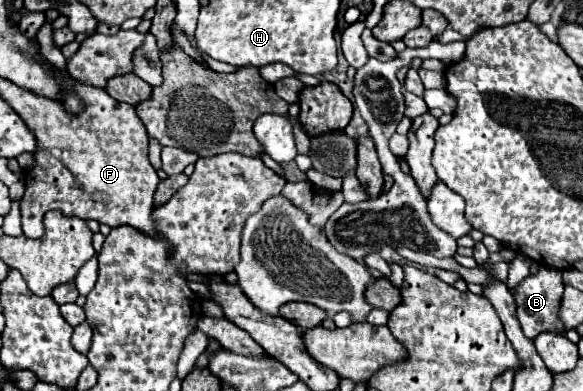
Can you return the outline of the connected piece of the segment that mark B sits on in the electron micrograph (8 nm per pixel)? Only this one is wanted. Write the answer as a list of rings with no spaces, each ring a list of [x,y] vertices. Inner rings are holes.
[[[540,266],[536,274],[530,274],[526,276],[514,290],[512,290],[512,296],[514,296],[514,302],[516,302],[516,316],[518,316],[518,322],[522,326],[522,332],[534,340],[540,332],[564,332],[560,320],[558,320],[558,308],[560,308],[560,298],[562,298],[562,292],[564,292],[564,284],[562,284],[562,272],[556,270],[556,268],[546,268],[546,266]]]

